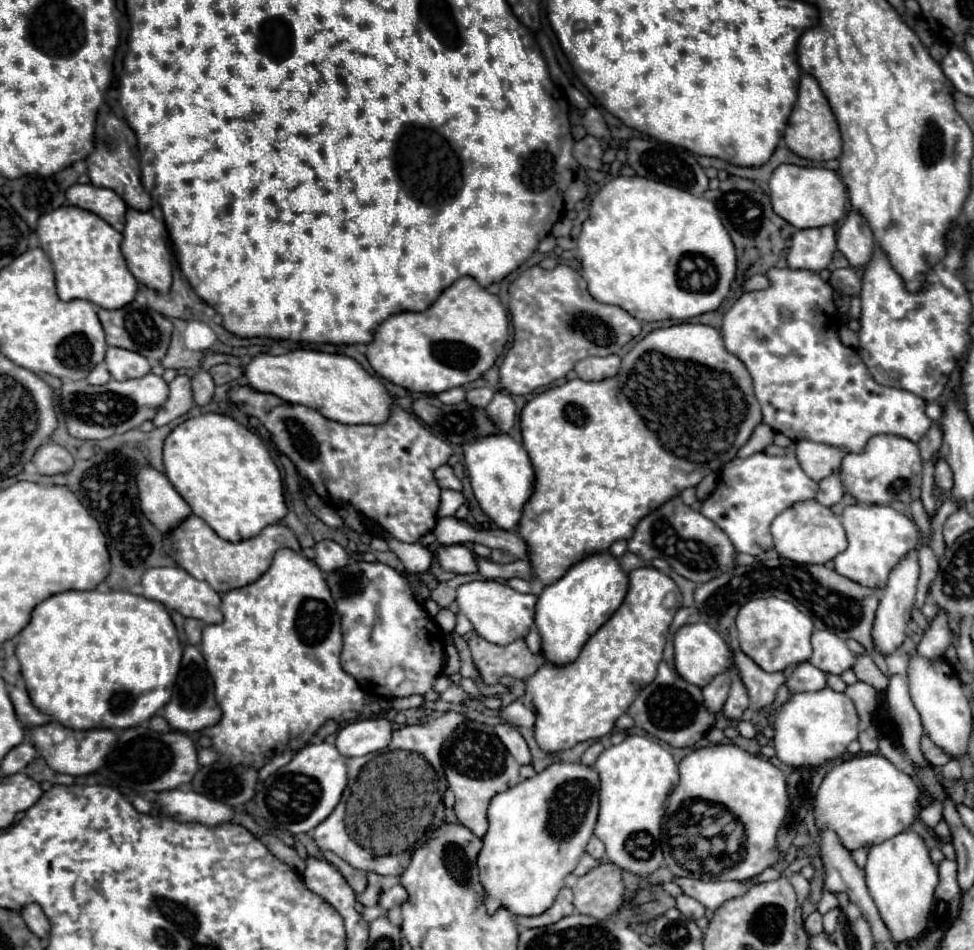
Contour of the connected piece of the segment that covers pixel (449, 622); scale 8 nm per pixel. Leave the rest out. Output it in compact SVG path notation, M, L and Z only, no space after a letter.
M440 609L440 613L436 615L436 623L440 625L442 631L454 631L456 627L456 615L448 609Z

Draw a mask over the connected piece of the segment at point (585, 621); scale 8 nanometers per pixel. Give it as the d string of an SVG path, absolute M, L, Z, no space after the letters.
M594 553L568 569L556 583L544 587L536 603L536 631L542 639L542 655L550 665L568 665L582 651L584 643L620 607L628 591L628 575L610 553Z

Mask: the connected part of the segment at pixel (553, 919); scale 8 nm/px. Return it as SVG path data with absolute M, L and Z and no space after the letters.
M564 887L564 889L558 893L554 905L552 905L548 911L544 911L542 915L536 915L536 917L514 917L514 919L516 919L516 925L518 925L520 929L526 929L526 927L548 927L550 923L558 923L558 919L568 917L568 915L572 915L572 913L574 913L572 889Z

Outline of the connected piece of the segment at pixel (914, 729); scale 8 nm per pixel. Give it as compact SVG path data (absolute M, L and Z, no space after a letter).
M892 675L890 685L886 691L886 707L890 713L890 719L896 725L896 731L900 735L900 743L908 751L908 759L914 763L914 767L928 765L920 753L920 737L922 737L922 721L918 719L918 711L910 699L906 675Z

